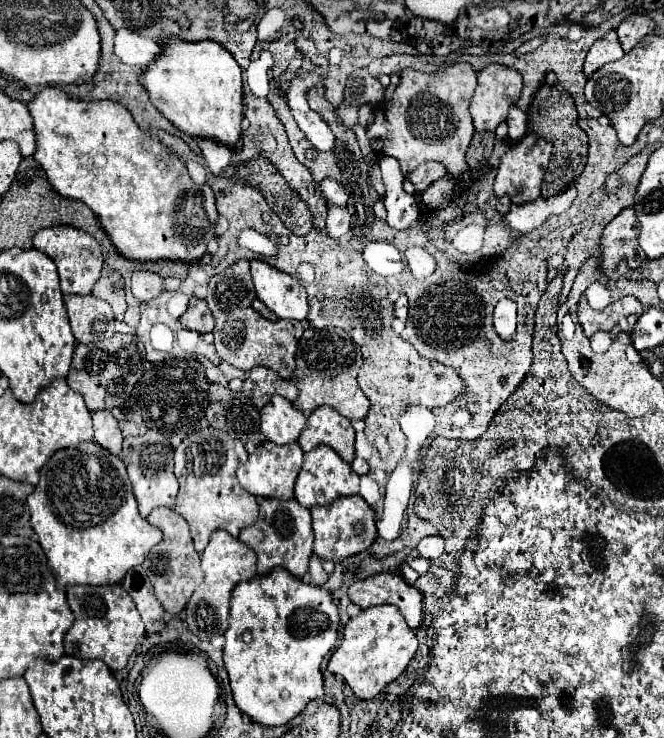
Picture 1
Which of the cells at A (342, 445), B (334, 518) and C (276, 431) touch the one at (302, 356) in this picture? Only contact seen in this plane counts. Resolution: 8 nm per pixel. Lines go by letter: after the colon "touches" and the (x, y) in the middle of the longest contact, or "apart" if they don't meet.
A: touches (334, 409)
B: apart
C: touches (298, 409)

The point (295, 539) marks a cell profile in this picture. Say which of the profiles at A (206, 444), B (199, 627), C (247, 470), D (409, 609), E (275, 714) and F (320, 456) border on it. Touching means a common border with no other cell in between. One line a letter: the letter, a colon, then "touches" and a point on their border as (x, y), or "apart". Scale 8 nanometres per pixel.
A: touches (251, 523)
B: touches (250, 549)
C: touches (279, 497)
D: apart
E: touches (284, 569)
F: touches (300, 503)

